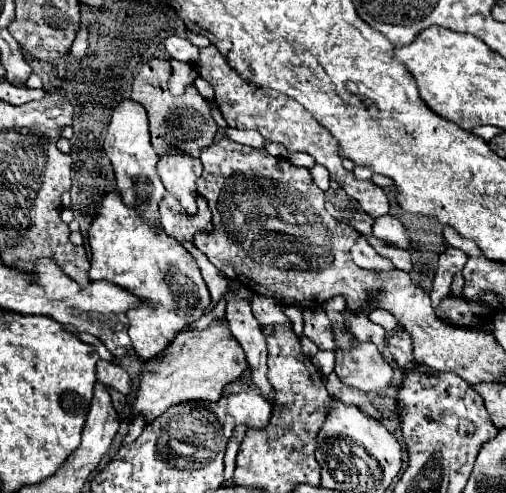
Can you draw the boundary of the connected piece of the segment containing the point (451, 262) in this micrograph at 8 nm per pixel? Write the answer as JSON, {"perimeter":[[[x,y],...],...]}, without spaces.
{"perimeter":[[[448,249],[440,255],[440,261],[438,261],[438,269],[434,273],[434,287],[432,287],[432,305],[436,307],[448,293],[450,293],[450,283],[452,283],[452,277],[464,269],[466,265],[466,259],[468,255],[464,251],[458,251],[458,249]]]}

